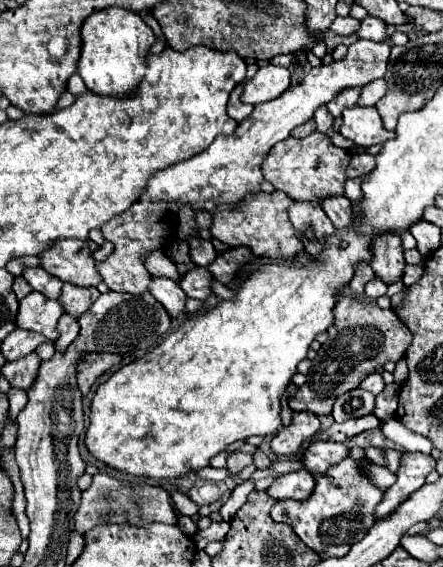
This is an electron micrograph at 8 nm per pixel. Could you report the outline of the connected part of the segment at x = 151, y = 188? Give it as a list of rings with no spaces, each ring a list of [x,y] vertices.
[[[359,39],[349,47],[349,53],[343,61],[333,61],[329,65],[315,67],[307,73],[307,77],[293,89],[285,91],[277,99],[269,103],[261,103],[253,109],[253,113],[239,123],[233,135],[217,137],[205,151],[199,155],[171,165],[165,171],[159,171],[151,177],[147,183],[145,193],[139,197],[137,203],[133,203],[125,213],[119,217],[109,219],[101,231],[107,241],[115,245],[115,251],[101,263],[97,263],[97,269],[105,281],[105,285],[111,291],[121,293],[145,293],[149,291],[149,279],[151,273],[147,271],[143,259],[161,249],[165,251],[173,239],[177,213],[181,205],[189,205],[193,211],[209,211],[213,213],[219,203],[231,205],[245,199],[247,193],[261,191],[259,185],[263,181],[261,163],[267,157],[269,149],[277,143],[289,137],[291,129],[305,123],[313,117],[315,109],[329,103],[339,91],[347,87],[365,87],[367,83],[381,79],[387,69],[391,45],[387,41],[365,41]]]

